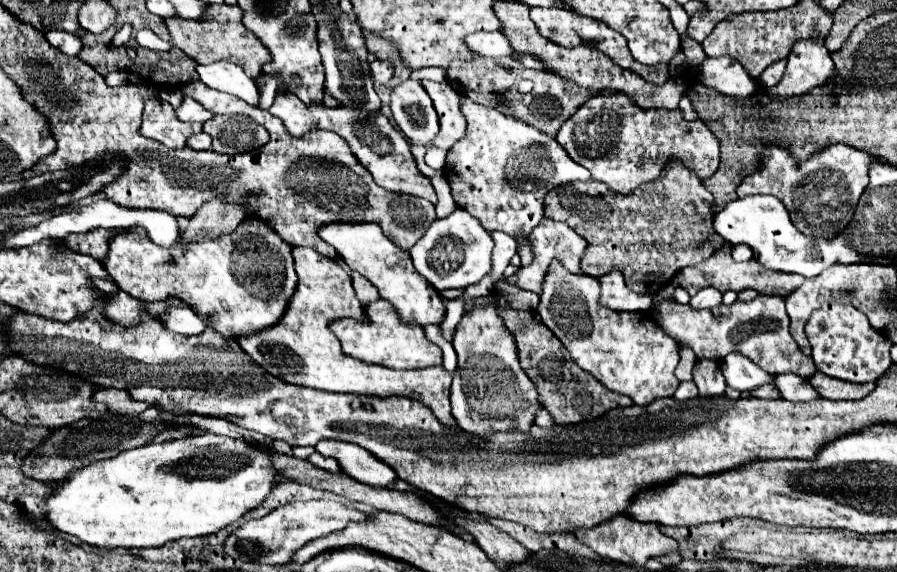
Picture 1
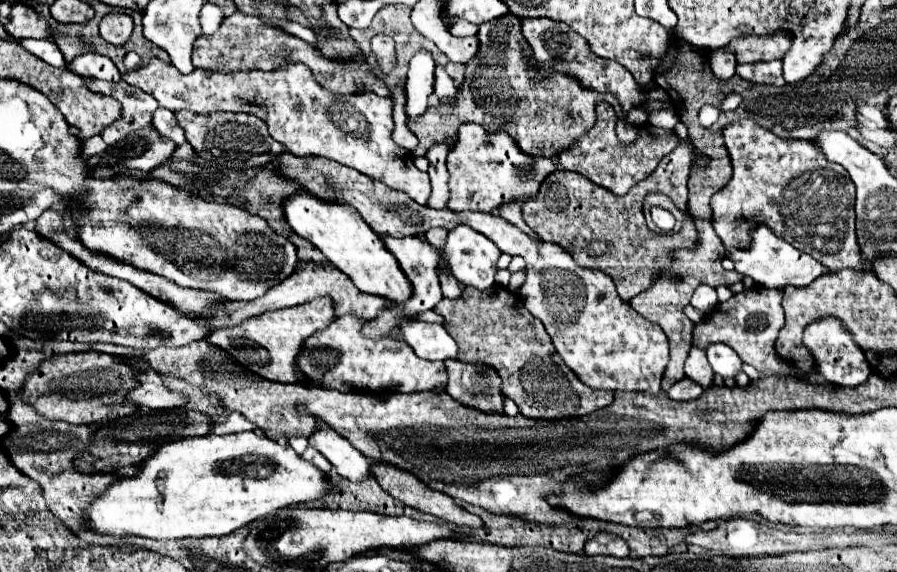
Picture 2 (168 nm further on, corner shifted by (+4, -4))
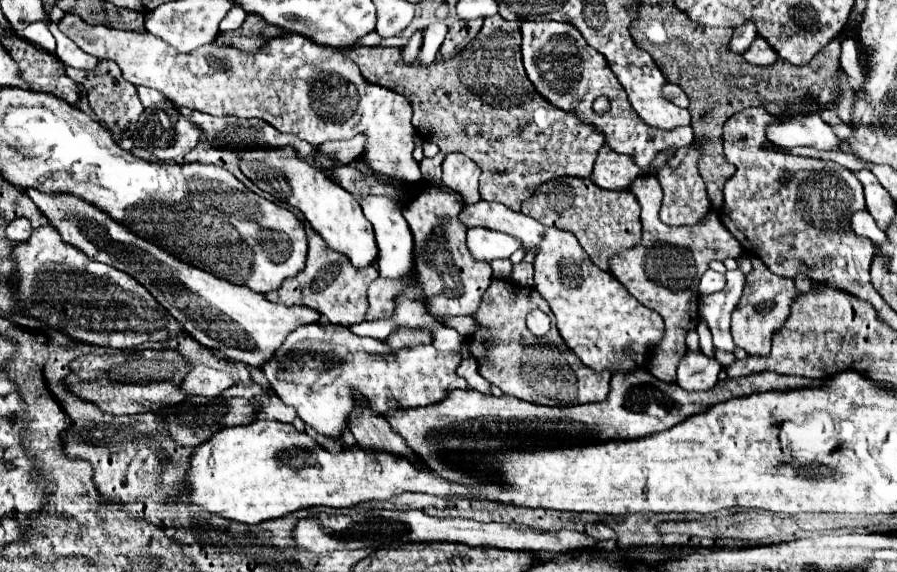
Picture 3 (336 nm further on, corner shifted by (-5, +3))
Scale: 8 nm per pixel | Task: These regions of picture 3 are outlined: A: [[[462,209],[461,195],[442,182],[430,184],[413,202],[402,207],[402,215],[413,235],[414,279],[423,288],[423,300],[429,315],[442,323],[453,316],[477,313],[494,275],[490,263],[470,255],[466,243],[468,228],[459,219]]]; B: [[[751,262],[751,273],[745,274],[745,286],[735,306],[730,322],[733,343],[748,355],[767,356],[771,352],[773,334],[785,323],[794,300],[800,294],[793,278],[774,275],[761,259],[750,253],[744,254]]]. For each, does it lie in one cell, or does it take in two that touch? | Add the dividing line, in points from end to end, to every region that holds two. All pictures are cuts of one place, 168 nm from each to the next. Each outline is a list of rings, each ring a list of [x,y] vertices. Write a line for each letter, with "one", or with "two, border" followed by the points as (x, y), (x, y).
A: one
B: one

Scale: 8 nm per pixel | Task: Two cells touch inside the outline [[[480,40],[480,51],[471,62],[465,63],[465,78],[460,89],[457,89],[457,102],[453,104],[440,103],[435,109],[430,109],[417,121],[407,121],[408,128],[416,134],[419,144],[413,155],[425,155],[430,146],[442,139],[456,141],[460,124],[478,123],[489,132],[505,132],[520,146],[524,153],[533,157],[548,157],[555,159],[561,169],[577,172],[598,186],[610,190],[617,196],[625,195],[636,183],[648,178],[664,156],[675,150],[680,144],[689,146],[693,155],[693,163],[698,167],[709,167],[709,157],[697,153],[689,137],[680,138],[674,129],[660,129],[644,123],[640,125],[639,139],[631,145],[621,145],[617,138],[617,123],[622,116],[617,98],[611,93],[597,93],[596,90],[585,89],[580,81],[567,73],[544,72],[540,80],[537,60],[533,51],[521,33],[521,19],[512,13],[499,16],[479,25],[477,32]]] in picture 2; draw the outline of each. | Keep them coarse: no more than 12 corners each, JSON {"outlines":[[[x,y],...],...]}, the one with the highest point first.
{"outlines":[[[512,13],[479,25],[457,102],[407,121],[425,155],[460,124],[557,157],[611,93],[544,72]],[[608,102],[595,125],[555,157],[617,196],[648,178],[664,156],[689,146],[689,137],[644,123],[639,139],[621,145],[621,116]]]}

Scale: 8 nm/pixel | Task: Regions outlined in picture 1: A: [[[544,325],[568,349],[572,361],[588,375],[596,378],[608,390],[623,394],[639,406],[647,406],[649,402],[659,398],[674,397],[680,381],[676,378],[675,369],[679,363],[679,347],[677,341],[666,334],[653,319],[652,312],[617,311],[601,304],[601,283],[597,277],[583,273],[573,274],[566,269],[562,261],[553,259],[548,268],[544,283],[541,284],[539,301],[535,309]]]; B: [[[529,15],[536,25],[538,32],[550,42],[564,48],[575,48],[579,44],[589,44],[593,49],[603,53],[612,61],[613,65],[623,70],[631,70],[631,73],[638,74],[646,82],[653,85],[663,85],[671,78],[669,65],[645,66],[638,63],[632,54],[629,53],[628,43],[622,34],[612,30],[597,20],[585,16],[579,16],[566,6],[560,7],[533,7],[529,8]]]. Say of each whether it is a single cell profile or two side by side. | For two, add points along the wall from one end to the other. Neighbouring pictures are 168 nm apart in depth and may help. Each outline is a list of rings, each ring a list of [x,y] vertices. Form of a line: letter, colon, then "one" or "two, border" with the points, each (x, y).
A: one
B: one

